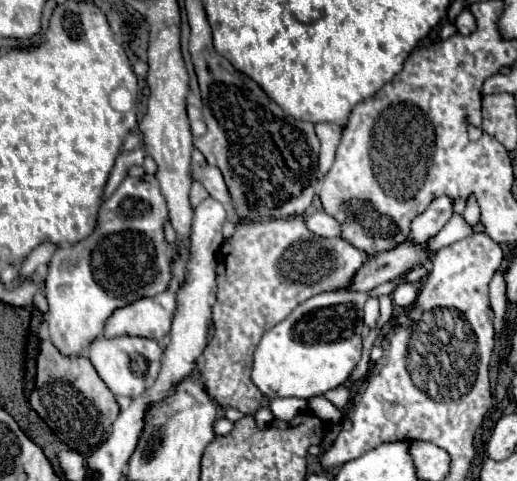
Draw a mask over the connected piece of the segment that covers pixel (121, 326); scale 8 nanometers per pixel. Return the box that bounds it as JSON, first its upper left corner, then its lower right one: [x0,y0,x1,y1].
[104,277,180,341]

